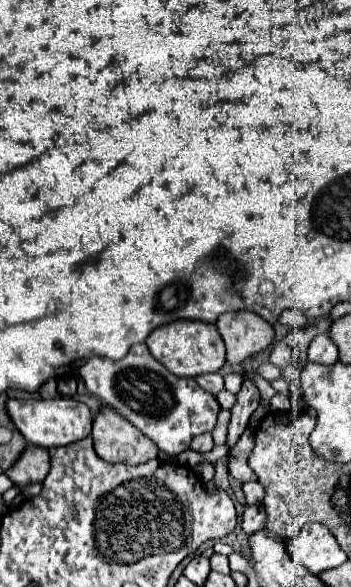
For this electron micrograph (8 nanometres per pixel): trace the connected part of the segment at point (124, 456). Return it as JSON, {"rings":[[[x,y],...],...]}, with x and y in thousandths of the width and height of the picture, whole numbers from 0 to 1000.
{"rings":[[[285,693],[262,724],[268,768],[308,789],[399,792],[450,775],[450,761],[319,693]]]}

